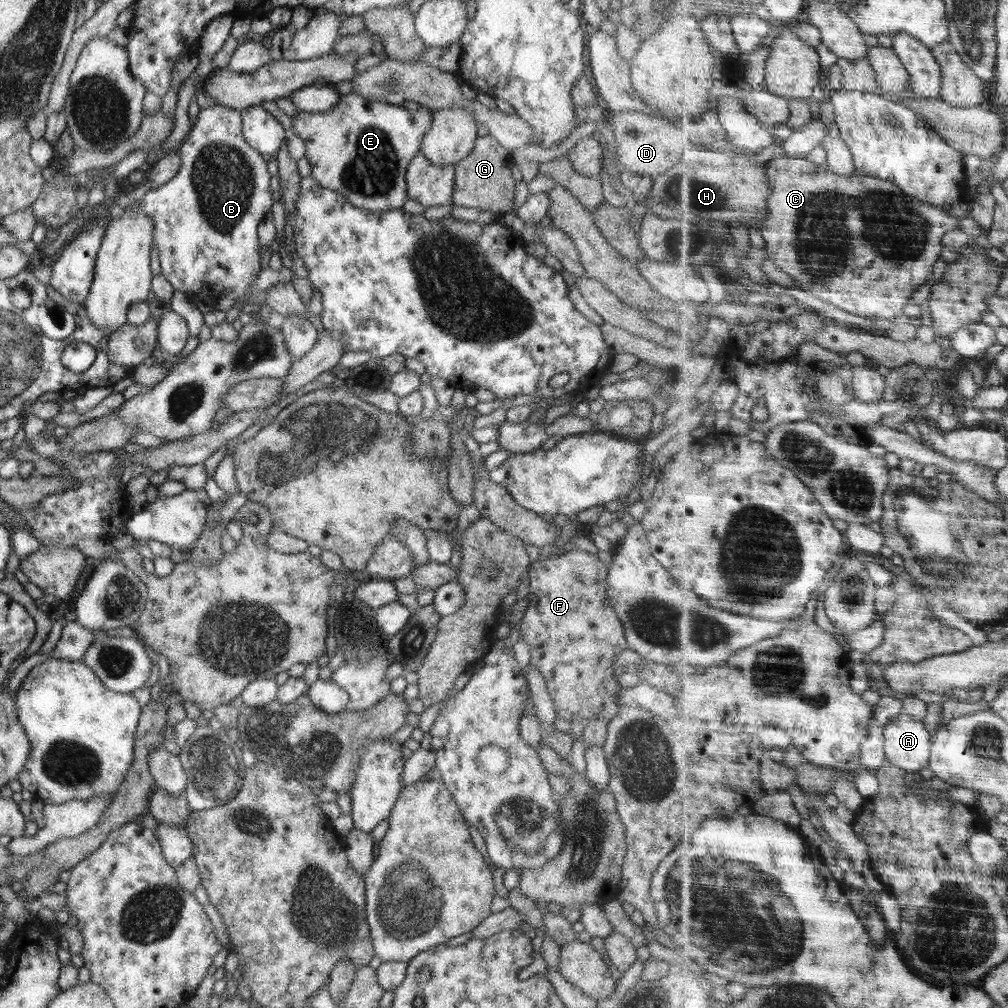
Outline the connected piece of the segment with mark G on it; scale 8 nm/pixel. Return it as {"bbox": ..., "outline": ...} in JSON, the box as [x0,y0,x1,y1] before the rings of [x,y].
{"bbox":[452,135,516,215],"outline":[[[492,135],[478,137],[472,152],[453,165],[455,168],[455,187],[452,200],[455,205],[490,210],[497,215],[508,212],[512,208],[516,181],[511,173],[510,152]]]}

